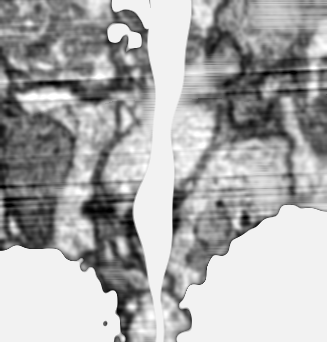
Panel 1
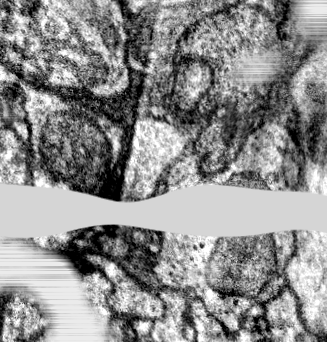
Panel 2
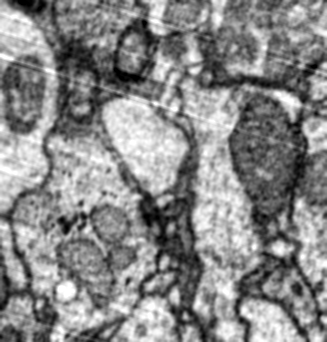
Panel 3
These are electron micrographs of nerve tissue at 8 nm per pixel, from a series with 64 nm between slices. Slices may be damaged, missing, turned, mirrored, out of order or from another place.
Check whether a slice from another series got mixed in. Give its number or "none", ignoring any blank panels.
none

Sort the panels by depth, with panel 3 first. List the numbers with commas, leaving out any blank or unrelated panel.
3, 1, 2

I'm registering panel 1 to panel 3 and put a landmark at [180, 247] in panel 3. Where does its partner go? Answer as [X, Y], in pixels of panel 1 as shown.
[116, 250]

